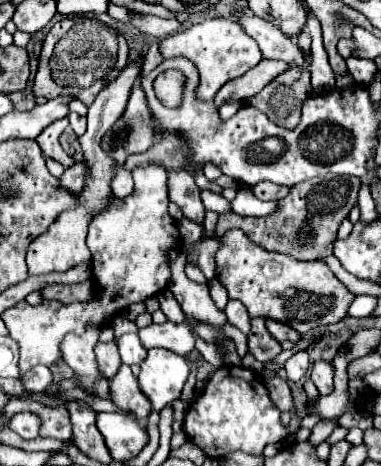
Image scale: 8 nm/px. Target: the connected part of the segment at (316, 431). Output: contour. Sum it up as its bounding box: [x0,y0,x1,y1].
[308,418,338,448]

